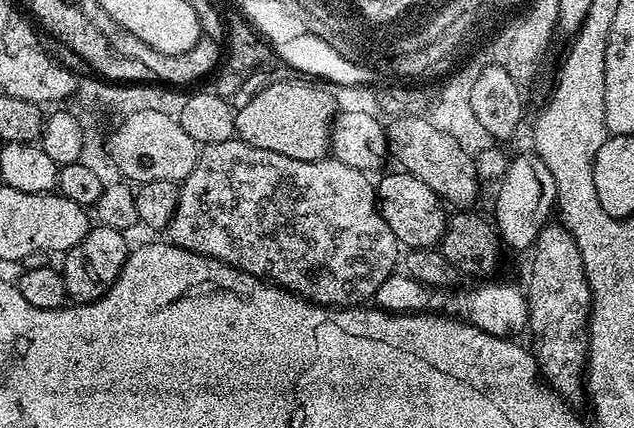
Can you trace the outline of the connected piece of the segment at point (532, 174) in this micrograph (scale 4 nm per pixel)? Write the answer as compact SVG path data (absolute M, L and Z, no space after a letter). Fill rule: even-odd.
M535 153L520 154L513 157L508 164L504 181L499 183L496 194L496 218L494 225L502 239L503 245L512 250L531 251L536 237L549 221L548 213L553 213L556 206L556 185L550 168Z

